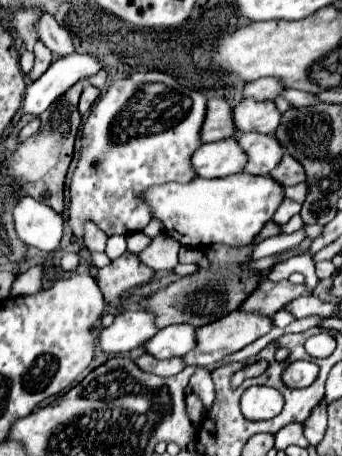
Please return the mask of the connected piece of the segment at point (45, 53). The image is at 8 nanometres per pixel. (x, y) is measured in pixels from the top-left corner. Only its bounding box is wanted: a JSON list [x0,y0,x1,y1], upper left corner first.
[27,42,53,80]

